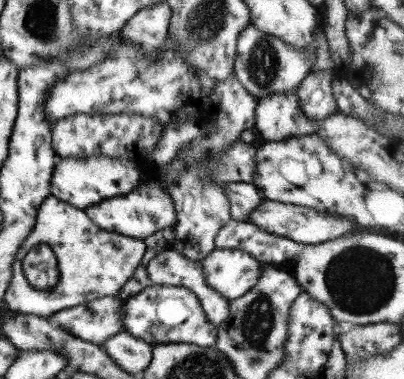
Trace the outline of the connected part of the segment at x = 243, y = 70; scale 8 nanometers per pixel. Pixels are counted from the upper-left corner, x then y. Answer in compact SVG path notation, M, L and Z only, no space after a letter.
M250 23L237 38L236 60L234 63L234 74L243 87L256 98L261 99L273 93L289 93L298 88L298 85L311 72L315 63L317 44L293 48L285 41L273 35L261 32Z

